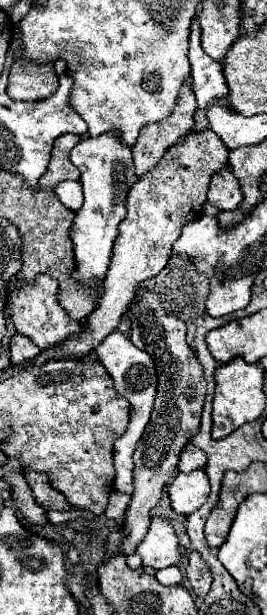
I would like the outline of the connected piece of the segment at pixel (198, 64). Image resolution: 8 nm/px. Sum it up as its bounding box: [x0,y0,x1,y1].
[190,16,226,106]

